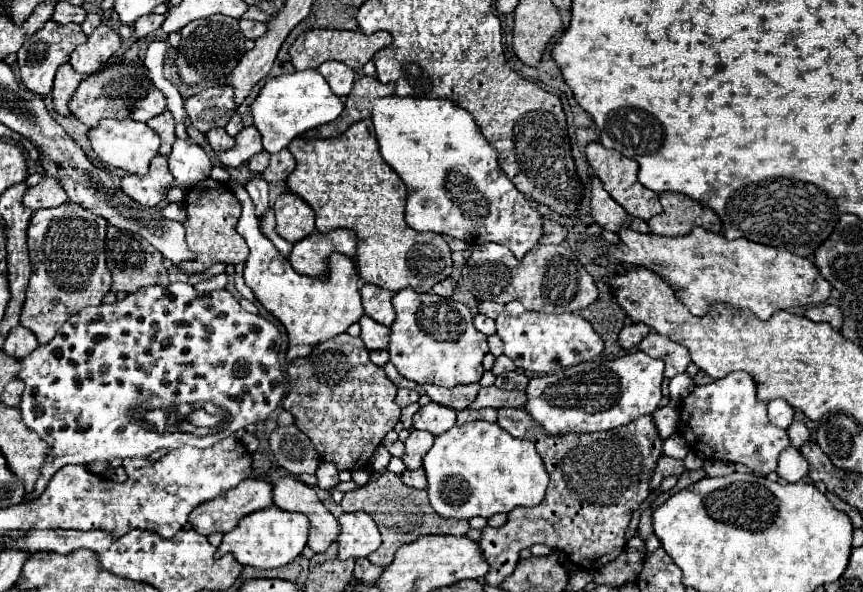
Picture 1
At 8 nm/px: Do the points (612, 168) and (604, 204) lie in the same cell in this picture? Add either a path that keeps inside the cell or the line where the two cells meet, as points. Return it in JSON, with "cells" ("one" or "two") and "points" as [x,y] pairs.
{"cells":"two","points":[[594,177],[600,179],[610,197],[616,203],[619,203],[628,215],[648,222]]}

